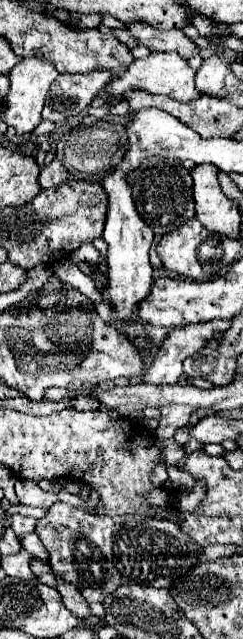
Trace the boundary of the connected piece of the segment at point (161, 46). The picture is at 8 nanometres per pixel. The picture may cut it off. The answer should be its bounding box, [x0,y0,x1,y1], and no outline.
[125,23,197,59]

